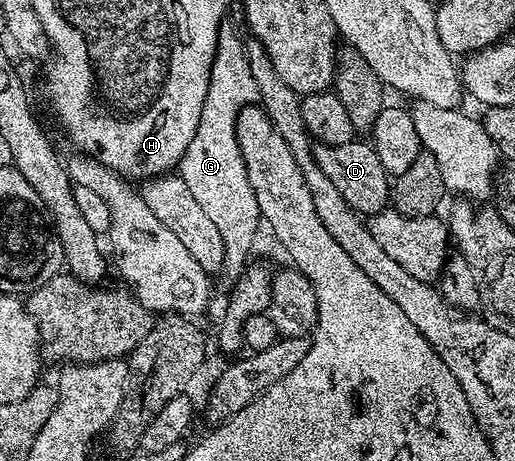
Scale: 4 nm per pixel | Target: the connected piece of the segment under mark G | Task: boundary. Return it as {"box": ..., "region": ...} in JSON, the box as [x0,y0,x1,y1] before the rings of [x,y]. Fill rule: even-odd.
{"box":[177,23,261,275],"region":[[[224,23],[219,27],[207,98],[201,107],[193,139],[178,163],[177,173],[217,227],[221,243],[225,245],[223,269],[231,275],[238,274],[248,264],[247,256],[255,245],[255,232],[259,225],[261,229],[257,195],[253,195],[253,187],[249,187],[249,177],[235,138],[237,115],[258,100],[257,83],[253,83],[253,71],[249,71],[244,38],[239,38],[238,31],[230,23]]]}

